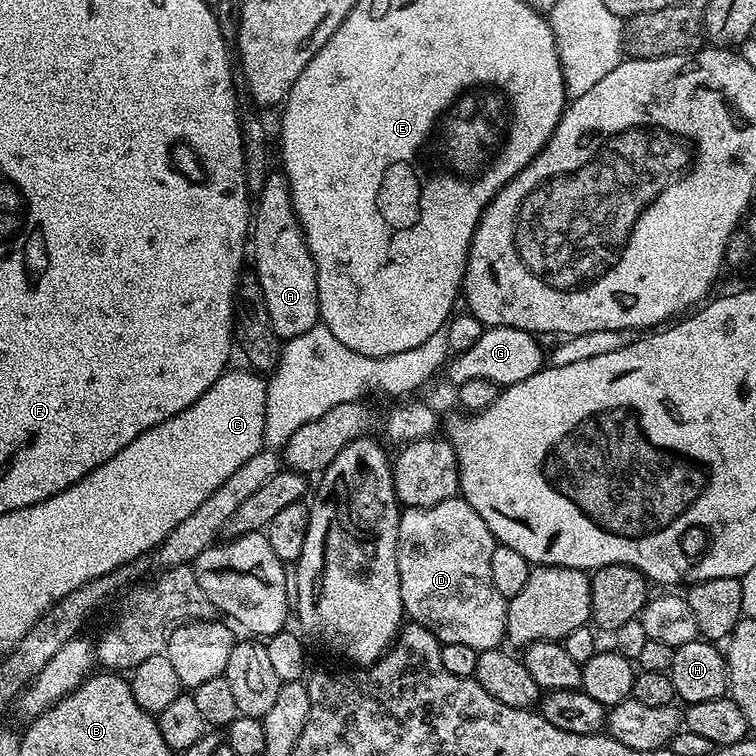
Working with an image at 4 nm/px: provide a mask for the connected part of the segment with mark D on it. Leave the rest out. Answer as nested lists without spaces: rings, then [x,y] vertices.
[[[463,498],[438,502],[429,508],[404,508],[400,514],[396,553],[407,619],[433,632],[441,644],[462,642],[474,646],[479,653],[501,647],[506,640],[508,609],[506,598],[498,594],[491,577],[491,555],[497,543],[486,522]]]

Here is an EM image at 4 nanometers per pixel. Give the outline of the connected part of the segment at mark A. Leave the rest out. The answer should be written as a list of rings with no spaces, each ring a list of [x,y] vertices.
[[[276,174],[269,175],[268,179],[264,182],[263,188],[259,189],[258,196],[260,196],[260,204],[258,200],[258,207],[254,212],[254,229],[250,234],[251,241],[256,242],[256,267],[254,267],[254,273],[256,280],[261,284],[262,294],[265,296],[266,308],[269,310],[273,330],[276,332],[277,337],[291,338],[301,335],[303,332],[310,331],[320,320],[320,287],[318,286],[318,278],[316,277],[316,262],[304,237],[304,227],[300,224],[300,219],[296,217],[296,210],[292,205],[292,190],[288,186],[287,179],[280,174],[277,174],[277,176]]]

